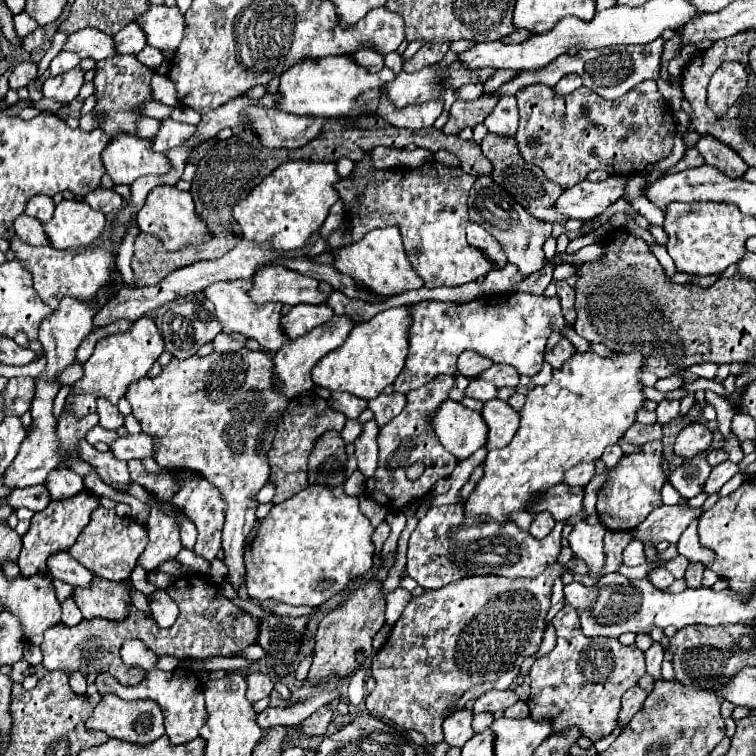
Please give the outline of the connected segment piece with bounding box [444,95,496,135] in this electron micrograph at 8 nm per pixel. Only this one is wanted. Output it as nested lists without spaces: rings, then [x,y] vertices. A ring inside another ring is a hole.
[[[480,95],[474,103],[454,103],[450,109],[450,119],[444,125],[444,133],[458,133],[464,127],[474,127],[484,121],[484,115],[496,105],[494,95]]]

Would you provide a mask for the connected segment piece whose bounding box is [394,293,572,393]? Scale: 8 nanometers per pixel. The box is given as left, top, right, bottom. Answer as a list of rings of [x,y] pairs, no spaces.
[[[514,293],[514,295],[480,295],[470,303],[442,303],[442,301],[422,301],[412,305],[412,327],[410,327],[410,349],[406,357],[404,371],[394,381],[394,391],[408,393],[412,389],[420,389],[428,381],[438,375],[454,375],[458,355],[466,349],[472,349],[494,363],[512,365],[520,375],[534,377],[544,365],[544,345],[552,331],[558,331],[564,337],[564,331],[572,325],[564,319],[560,309],[560,297],[542,297],[530,293]]]

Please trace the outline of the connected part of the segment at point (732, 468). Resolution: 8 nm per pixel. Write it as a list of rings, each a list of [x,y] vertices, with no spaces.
[[[732,461],[720,463],[718,467],[712,469],[712,473],[710,473],[710,477],[708,477],[706,485],[704,485],[704,493],[708,493],[708,495],[718,493],[720,487],[722,487],[728,479],[732,479],[736,473],[738,473],[738,465],[736,465],[736,463],[732,463]]]

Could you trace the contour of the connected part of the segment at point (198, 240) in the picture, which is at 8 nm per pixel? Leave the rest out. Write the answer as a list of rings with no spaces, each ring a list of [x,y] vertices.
[[[174,185],[154,187],[148,193],[146,203],[140,209],[136,221],[138,221],[140,231],[156,237],[164,245],[166,251],[178,251],[178,249],[184,249],[188,245],[198,247],[202,243],[208,243],[214,237],[212,231],[208,231],[204,219],[200,215],[196,215],[196,209],[194,209],[194,201],[192,201],[190,191],[180,191]]]

